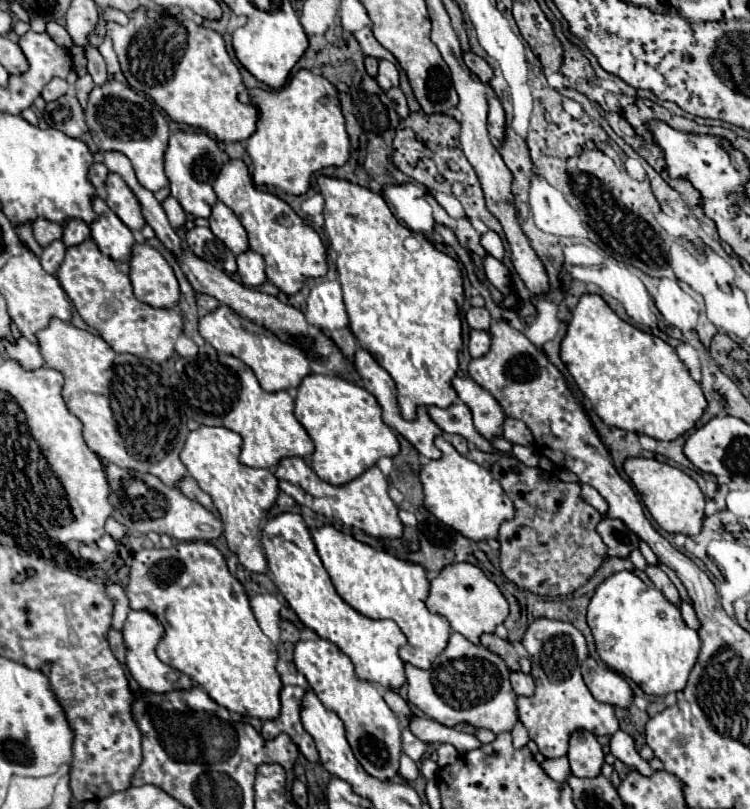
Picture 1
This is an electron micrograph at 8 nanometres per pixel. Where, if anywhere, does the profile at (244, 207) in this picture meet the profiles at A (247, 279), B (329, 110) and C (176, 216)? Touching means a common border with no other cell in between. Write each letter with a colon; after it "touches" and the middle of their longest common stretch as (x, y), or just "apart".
A: touches (262, 258)
B: touches (254, 182)
C: apart

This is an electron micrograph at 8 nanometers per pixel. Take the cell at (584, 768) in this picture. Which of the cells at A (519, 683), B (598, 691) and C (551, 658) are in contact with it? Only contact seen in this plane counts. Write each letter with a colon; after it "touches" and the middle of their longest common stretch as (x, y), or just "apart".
A: apart
B: apart
C: touches (573, 732)

